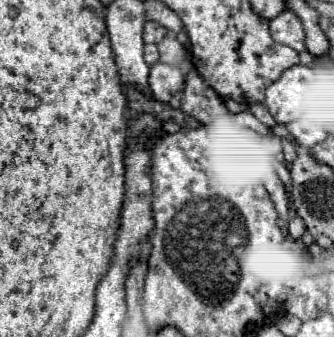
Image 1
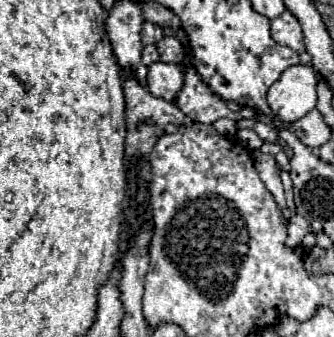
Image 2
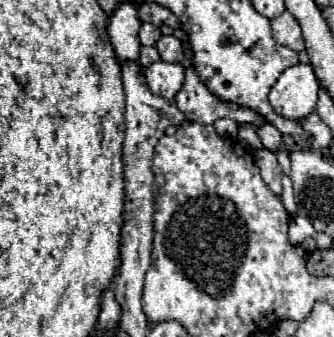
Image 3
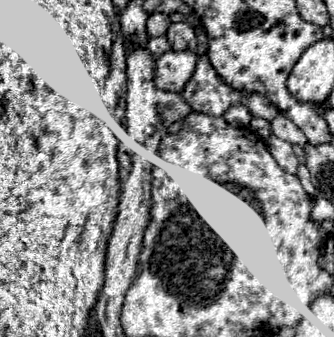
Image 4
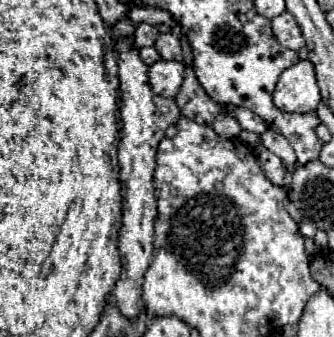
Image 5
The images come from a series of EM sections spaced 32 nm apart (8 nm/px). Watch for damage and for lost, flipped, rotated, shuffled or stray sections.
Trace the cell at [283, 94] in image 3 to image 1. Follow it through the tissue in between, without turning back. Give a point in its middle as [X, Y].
[288, 100]

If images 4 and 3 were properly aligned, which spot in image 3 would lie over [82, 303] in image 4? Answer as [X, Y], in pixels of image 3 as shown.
[96, 289]

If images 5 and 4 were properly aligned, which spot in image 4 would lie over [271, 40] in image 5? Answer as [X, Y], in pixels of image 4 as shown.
[295, 16]

